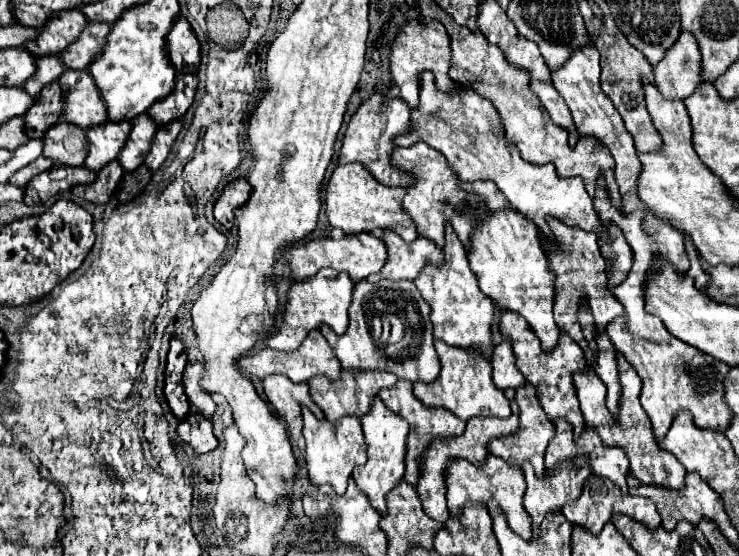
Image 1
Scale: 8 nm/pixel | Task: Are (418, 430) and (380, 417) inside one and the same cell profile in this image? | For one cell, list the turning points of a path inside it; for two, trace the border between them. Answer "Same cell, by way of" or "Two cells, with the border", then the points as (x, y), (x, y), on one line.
Two cells, with the border (378, 397), (383, 401), (384, 407), (389, 408), (389, 410), (392, 410), (396, 415), (399, 415), (408, 422), (406, 468)

